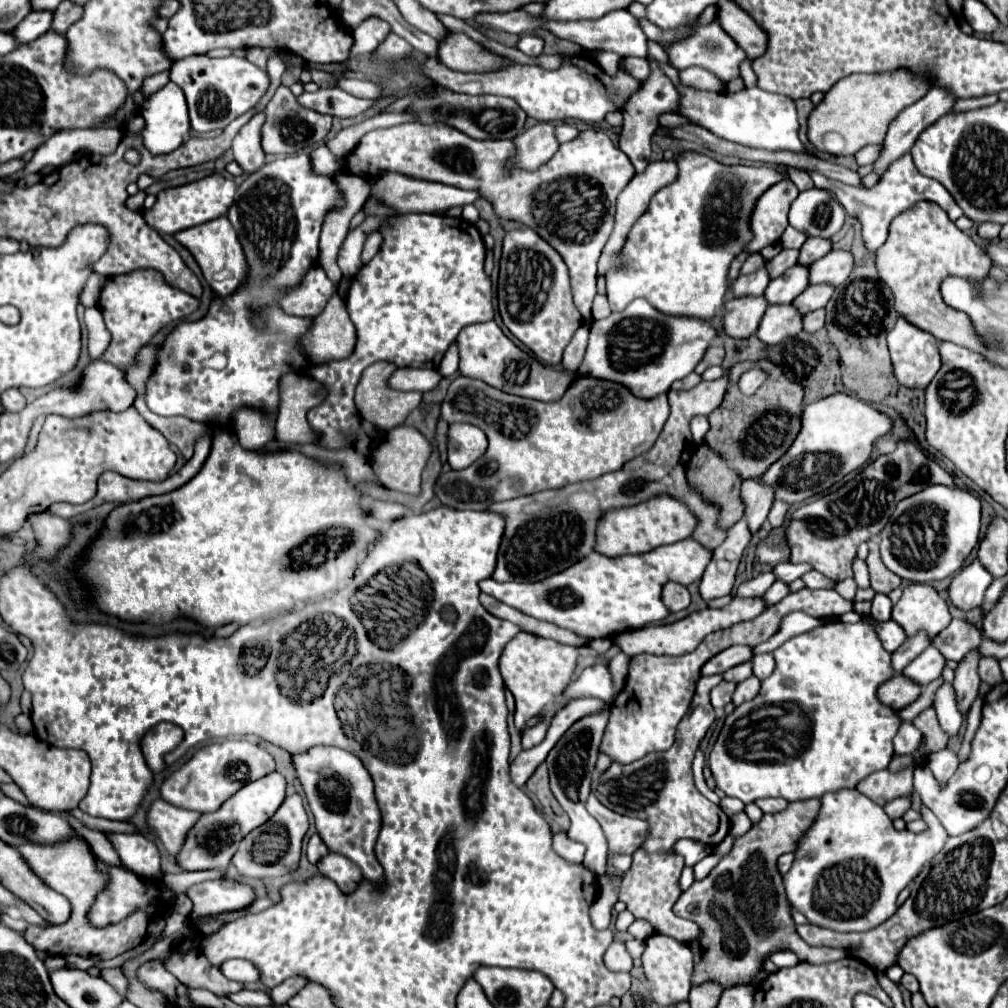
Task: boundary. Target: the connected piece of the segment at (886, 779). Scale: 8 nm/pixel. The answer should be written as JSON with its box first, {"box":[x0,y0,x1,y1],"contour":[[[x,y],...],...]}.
{"box":[857,768,913,806],"contour":[[[883,768],[861,780],[857,784],[857,790],[871,798],[875,804],[885,806],[887,802],[913,792],[913,770],[901,768],[897,772],[891,772],[889,768]]]}

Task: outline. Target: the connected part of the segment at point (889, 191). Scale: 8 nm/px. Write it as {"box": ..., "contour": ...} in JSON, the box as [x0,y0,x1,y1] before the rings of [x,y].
{"box":[807,154,963,250],"contour":[[[903,154],[899,160],[891,162],[889,164],[891,168],[885,170],[883,174],[883,180],[875,186],[875,188],[851,188],[839,180],[831,180],[827,176],[821,176],[819,172],[815,170],[807,170],[807,174],[811,176],[811,180],[815,182],[817,188],[823,188],[823,190],[829,190],[833,194],[837,194],[837,200],[841,202],[841,206],[847,210],[849,216],[857,218],[863,226],[863,240],[865,240],[865,246],[869,250],[877,250],[885,240],[887,240],[887,228],[891,224],[891,220],[895,216],[899,216],[901,212],[909,210],[913,204],[921,202],[921,200],[927,200],[927,202],[935,202],[937,206],[941,206],[949,220],[955,222],[959,216],[963,216],[963,210],[955,204],[955,200],[951,198],[951,194],[937,182],[937,180],[931,180],[927,176],[923,176],[915,164],[913,164],[913,158],[911,154]]]}

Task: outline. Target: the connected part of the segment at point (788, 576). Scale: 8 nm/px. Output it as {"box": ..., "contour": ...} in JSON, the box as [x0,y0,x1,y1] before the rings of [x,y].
{"box":[775,562,813,582],"contour":[[[787,562],[787,564],[775,566],[775,576],[783,582],[793,582],[793,580],[801,578],[803,574],[807,574],[811,570],[813,570],[811,564],[791,564],[791,562]]]}

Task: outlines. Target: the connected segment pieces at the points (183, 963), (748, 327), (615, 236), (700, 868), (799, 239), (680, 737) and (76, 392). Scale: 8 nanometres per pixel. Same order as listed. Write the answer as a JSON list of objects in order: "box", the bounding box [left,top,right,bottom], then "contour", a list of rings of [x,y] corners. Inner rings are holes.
[{"box":[165,950,245,996],"contour":[[[177,950],[169,952],[165,968],[181,980],[181,984],[189,988],[205,988],[215,992],[217,996],[227,996],[231,992],[241,992],[245,988],[243,982],[235,982],[223,976],[219,968],[209,964],[209,960],[199,954],[199,950],[191,950],[185,956],[179,956]]]},{"box":[723,296,769,338],"contour":[[[739,296],[725,302],[723,328],[733,338],[749,338],[757,332],[769,302],[765,296]]]},{"box":[599,160,677,276],"contour":[[[675,160],[649,162],[647,168],[645,168],[641,174],[635,174],[633,180],[625,186],[625,190],[617,196],[615,228],[613,228],[613,234],[611,234],[607,246],[603,248],[603,254],[601,254],[601,258],[599,258],[599,276],[605,276],[605,272],[617,264],[617,252],[623,248],[623,240],[625,240],[627,232],[631,230],[631,226],[635,224],[635,220],[637,220],[639,216],[643,216],[643,212],[647,210],[647,204],[651,202],[651,196],[655,196],[655,192],[657,192],[659,188],[663,188],[665,184],[673,182],[675,176],[677,176],[677,164],[675,164]]]},{"box":[693,854,721,880],"contour":[[[709,854],[709,856],[705,856],[701,862],[697,862],[697,864],[693,866],[695,880],[703,880],[703,878],[713,870],[713,866],[715,866],[719,860],[721,860],[721,856],[717,856],[717,854]]]},{"box":[780,225,807,250],"contour":[[[788,225],[780,241],[784,248],[799,250],[806,241],[806,239],[807,237],[803,233]]]},{"box":[593,676,729,944],"contour":[[[701,676],[691,708],[687,716],[677,726],[675,744],[663,754],[647,754],[631,764],[611,764],[611,768],[593,784],[593,794],[611,808],[613,812],[627,814],[649,822],[649,832],[641,845],[633,853],[633,864],[621,880],[619,900],[627,904],[627,910],[635,918],[643,918],[653,924],[661,934],[667,934],[683,944],[699,938],[699,926],[673,916],[673,904],[679,898],[679,876],[683,870],[683,856],[671,852],[673,844],[681,838],[689,838],[707,846],[717,846],[729,834],[729,818],[723,810],[701,796],[693,784],[693,758],[705,738],[709,726],[715,722],[715,710],[711,706],[710,692],[723,680],[723,676]]]},{"box":[33,360,137,418],"contour":[[[97,360],[93,364],[89,364],[85,368],[83,380],[77,388],[59,387],[53,389],[48,394],[38,398],[33,402],[35,406],[35,416],[40,414],[57,414],[68,418],[77,418],[77,416],[85,416],[89,412],[95,410],[113,410],[113,412],[123,412],[127,408],[133,406],[137,392],[133,390],[133,386],[127,382],[125,372],[121,368],[117,368],[111,362],[105,360]],[[59,398],[59,400],[55,400]]]}]

